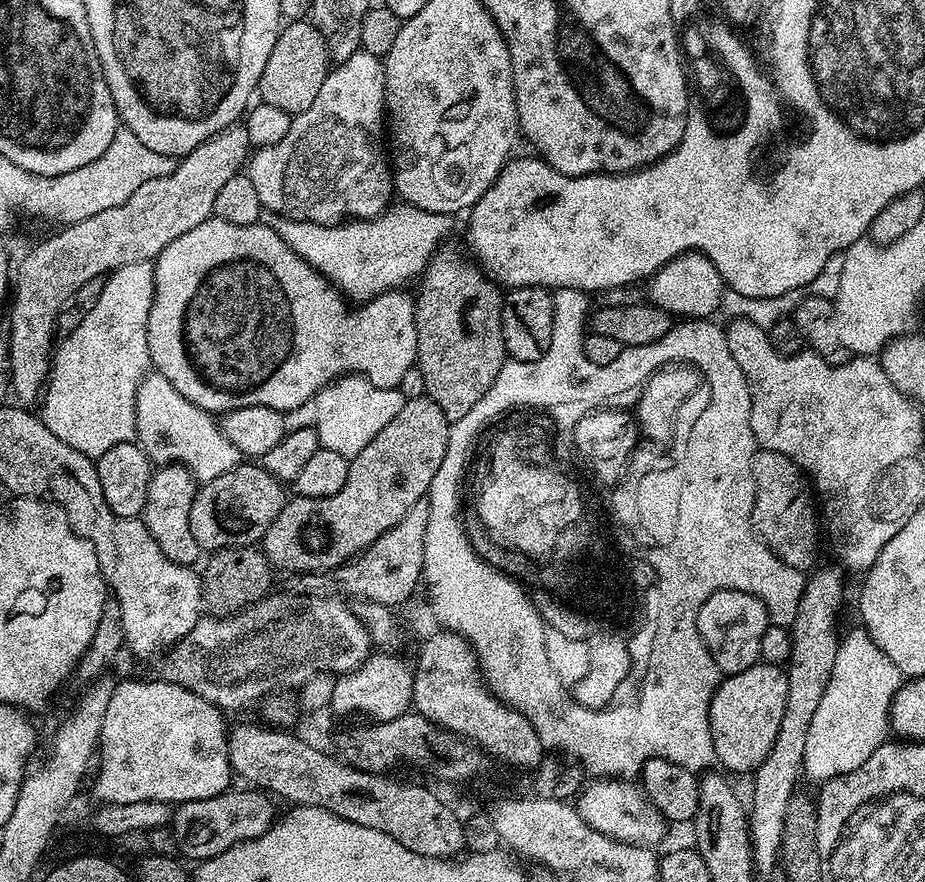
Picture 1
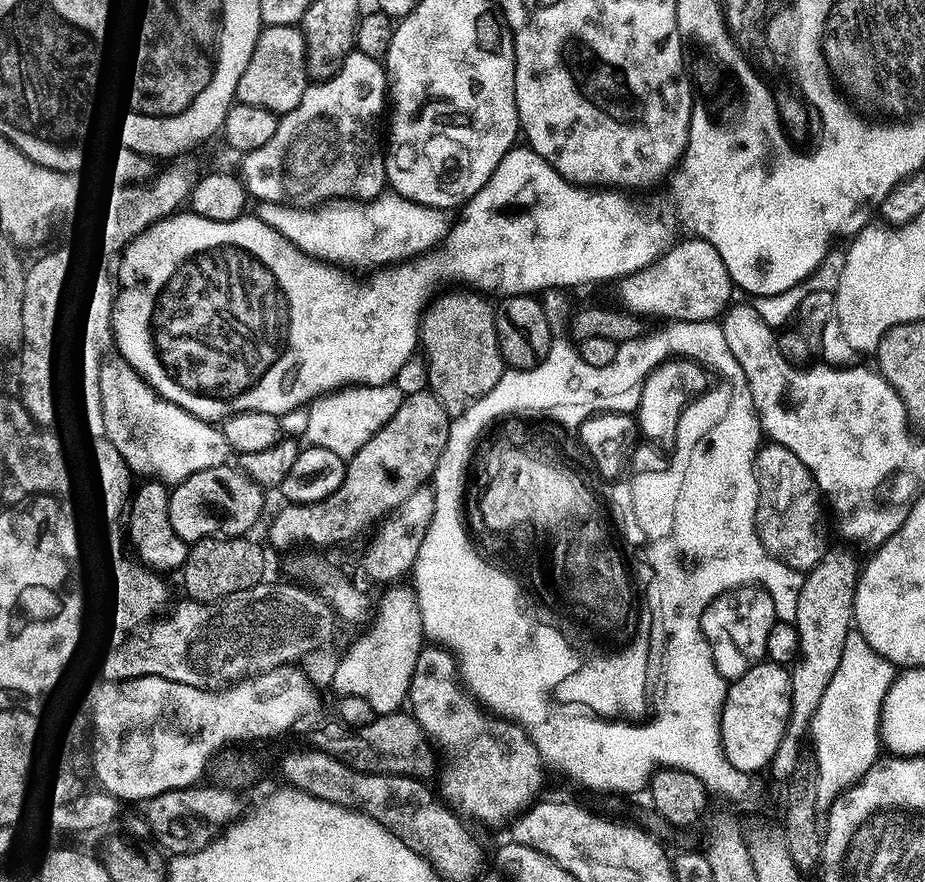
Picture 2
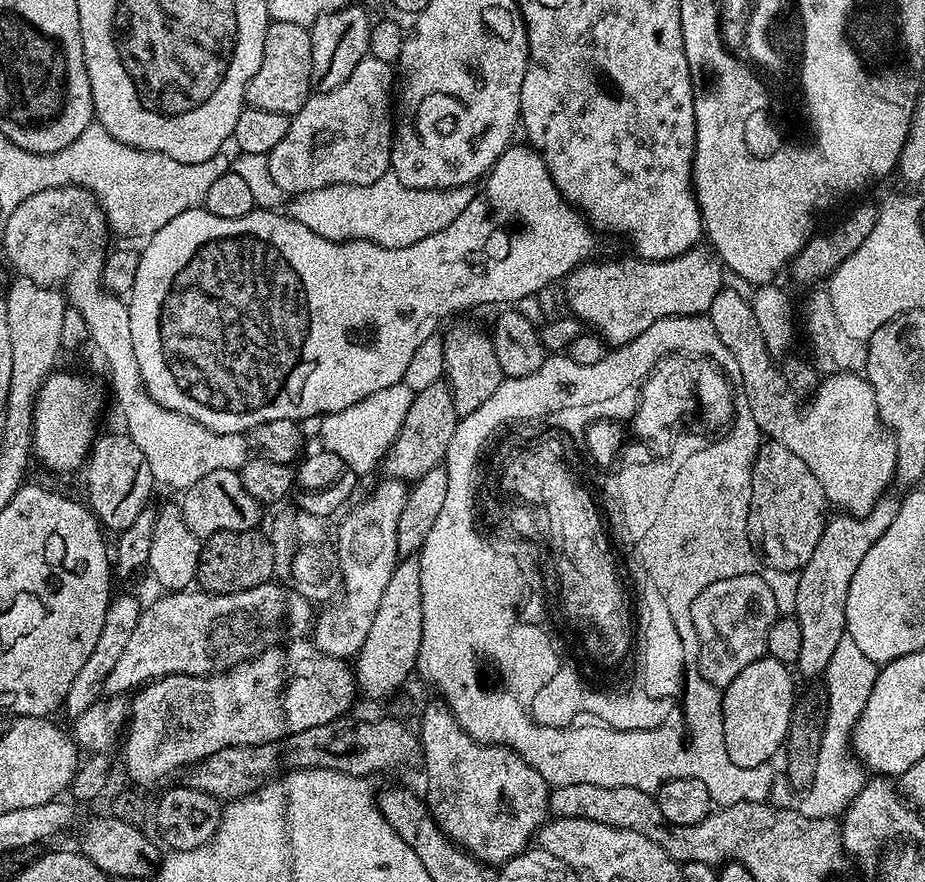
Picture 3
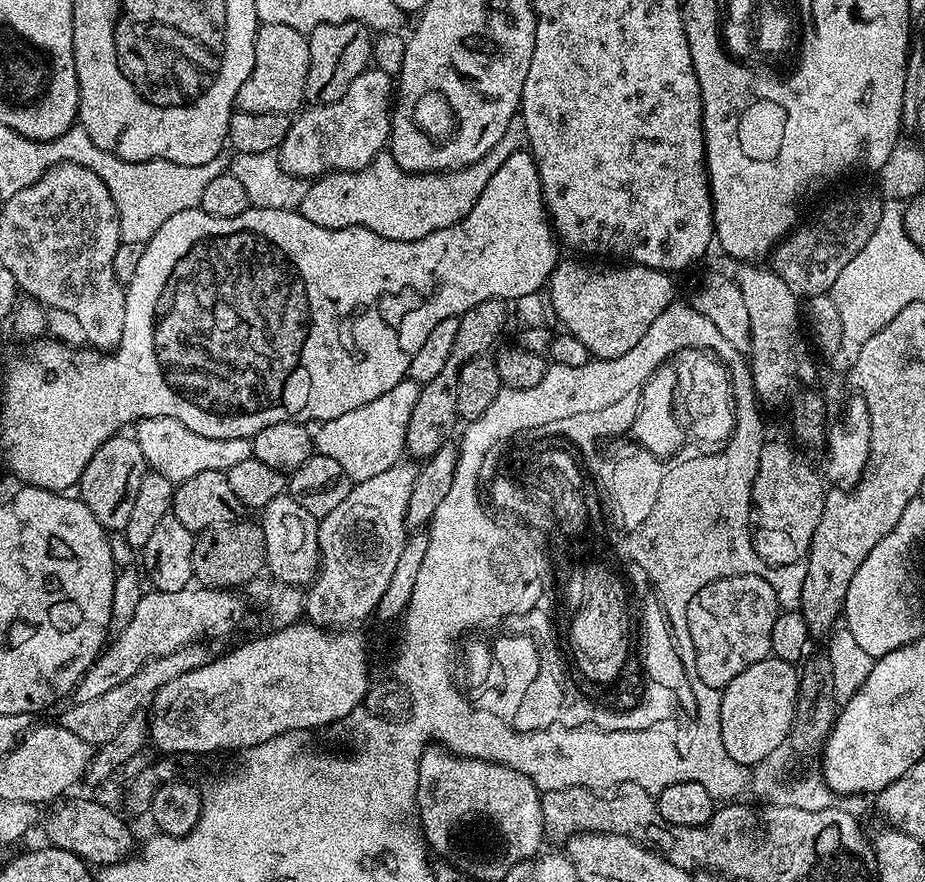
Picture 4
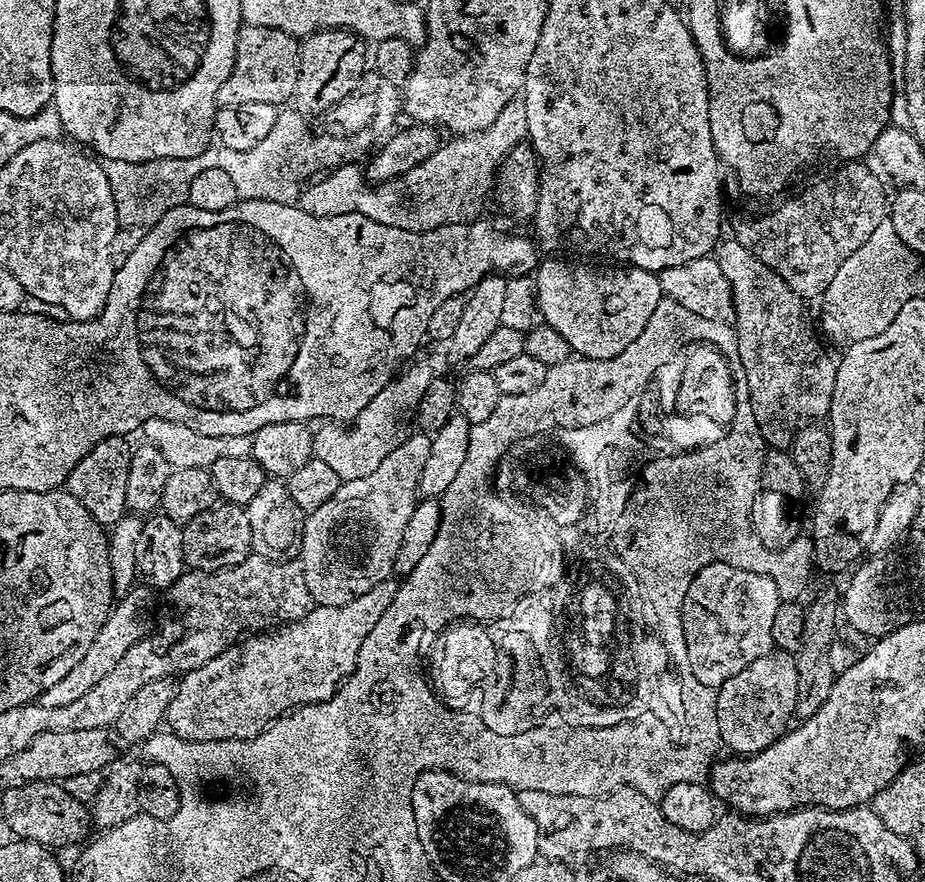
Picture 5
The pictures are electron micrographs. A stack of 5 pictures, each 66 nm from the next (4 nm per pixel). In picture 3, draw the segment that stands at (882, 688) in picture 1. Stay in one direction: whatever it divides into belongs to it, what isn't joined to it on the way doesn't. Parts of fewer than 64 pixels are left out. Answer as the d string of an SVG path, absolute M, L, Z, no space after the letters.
M845 634L842 642L838 642L822 677L822 684L825 684L823 687L826 689L826 711L822 746L818 754L817 781L799 797L799 807L814 818L839 817L865 786L865 771L859 759L848 760L848 752L850 756L852 731L870 698L870 690L874 690L877 671L878 665L866 658L866 654L862 654L862 649L854 643L854 638Z

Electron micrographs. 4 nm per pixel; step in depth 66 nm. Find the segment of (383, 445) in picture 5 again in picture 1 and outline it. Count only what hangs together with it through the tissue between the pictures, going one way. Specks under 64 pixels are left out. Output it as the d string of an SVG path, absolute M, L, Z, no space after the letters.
M348 374L331 384L325 384L314 397L314 427L321 448L329 448L349 458L356 456L372 441L374 434L378 434L380 425L398 414L404 402L399 387L383 388L359 374Z

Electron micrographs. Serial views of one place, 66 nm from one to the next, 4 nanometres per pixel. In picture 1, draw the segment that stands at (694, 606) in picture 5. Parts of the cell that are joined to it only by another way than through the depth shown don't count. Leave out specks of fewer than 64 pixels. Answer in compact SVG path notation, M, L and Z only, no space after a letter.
M719 588L706 598L702 609L704 612L698 610L696 627L721 673L741 672L757 664L762 650L762 634L766 634L770 623L770 613L763 601L737 588Z

